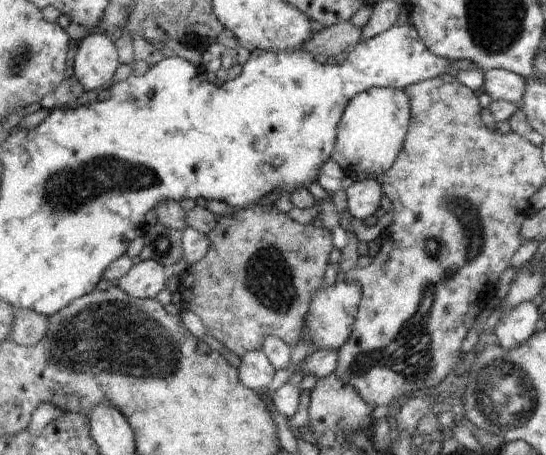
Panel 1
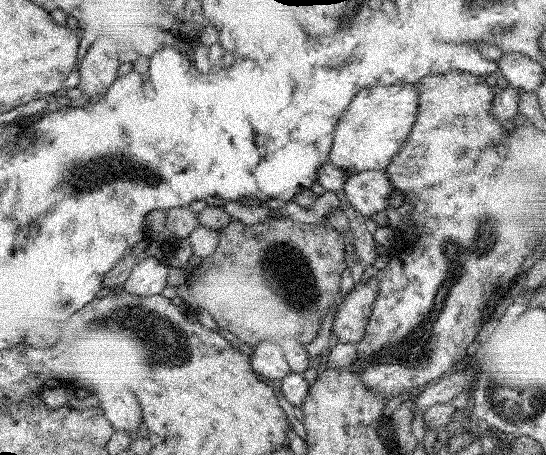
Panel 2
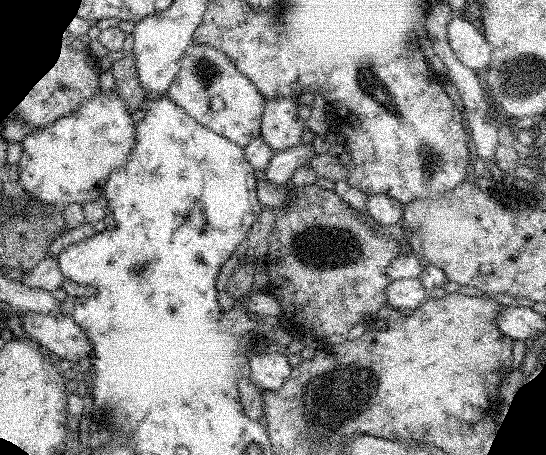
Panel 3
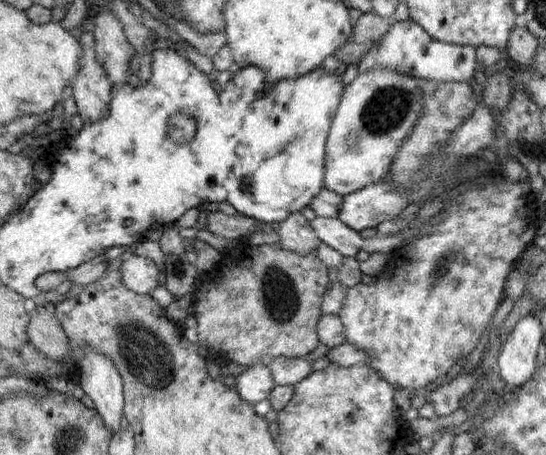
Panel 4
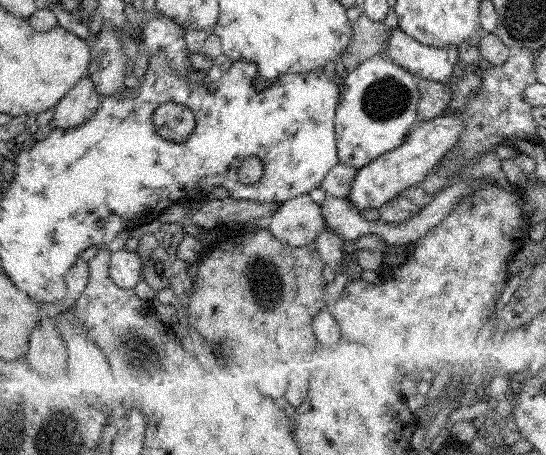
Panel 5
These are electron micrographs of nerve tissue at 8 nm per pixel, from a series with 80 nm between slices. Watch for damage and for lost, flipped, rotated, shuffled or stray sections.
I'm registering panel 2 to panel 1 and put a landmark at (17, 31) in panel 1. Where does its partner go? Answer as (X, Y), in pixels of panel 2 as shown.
(30, 35)

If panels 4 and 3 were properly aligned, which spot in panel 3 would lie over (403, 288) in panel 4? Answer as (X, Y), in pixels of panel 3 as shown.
(375, 128)

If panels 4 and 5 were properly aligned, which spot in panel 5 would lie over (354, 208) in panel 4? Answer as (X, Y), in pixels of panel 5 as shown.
(361, 182)

